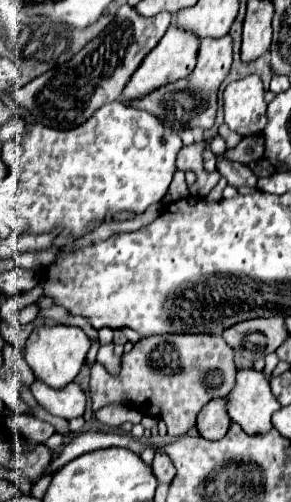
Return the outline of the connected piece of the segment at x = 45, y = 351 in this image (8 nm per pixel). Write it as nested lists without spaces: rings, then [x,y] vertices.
[[[40,325],[34,329],[34,333],[28,337],[26,343],[26,363],[32,369],[34,377],[42,383],[46,383],[52,389],[64,389],[68,383],[76,379],[80,373],[80,367],[88,355],[90,349],[90,339],[80,327],[64,327],[64,325]]]

